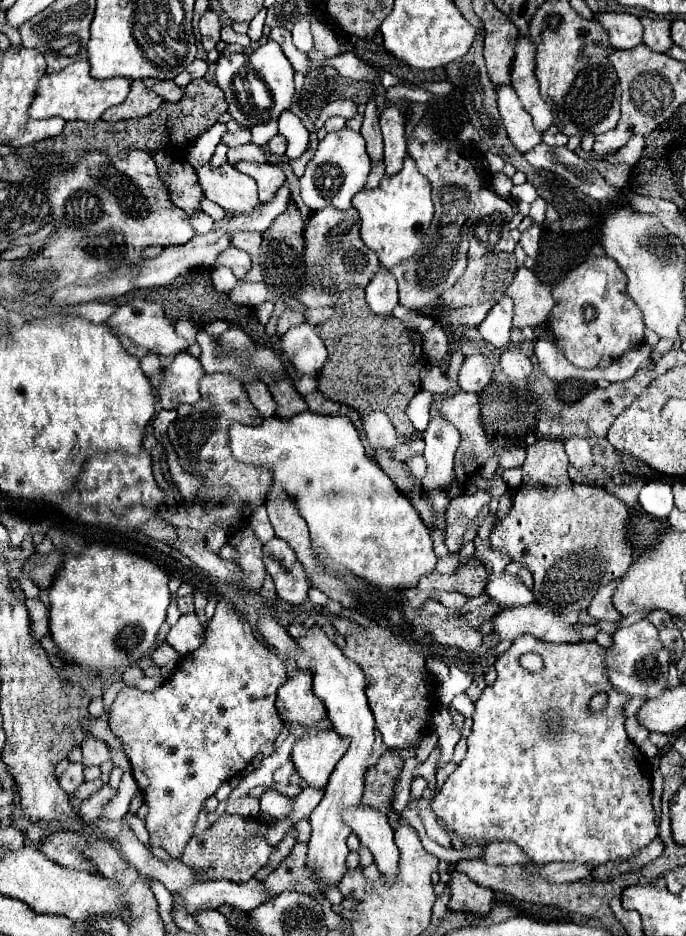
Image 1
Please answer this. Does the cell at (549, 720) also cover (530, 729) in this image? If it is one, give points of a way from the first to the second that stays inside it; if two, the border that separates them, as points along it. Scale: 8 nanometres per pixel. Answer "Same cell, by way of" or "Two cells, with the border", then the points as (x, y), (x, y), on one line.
Same cell, by way of (539, 723)

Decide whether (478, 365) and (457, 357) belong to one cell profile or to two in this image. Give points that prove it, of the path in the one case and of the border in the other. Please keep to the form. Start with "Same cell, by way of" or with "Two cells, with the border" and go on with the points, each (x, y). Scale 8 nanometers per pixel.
Two cells, with the border (456, 382), (458, 374), (460, 372), (460, 368), (462, 368), (462, 364), (464, 364), (466, 356)

